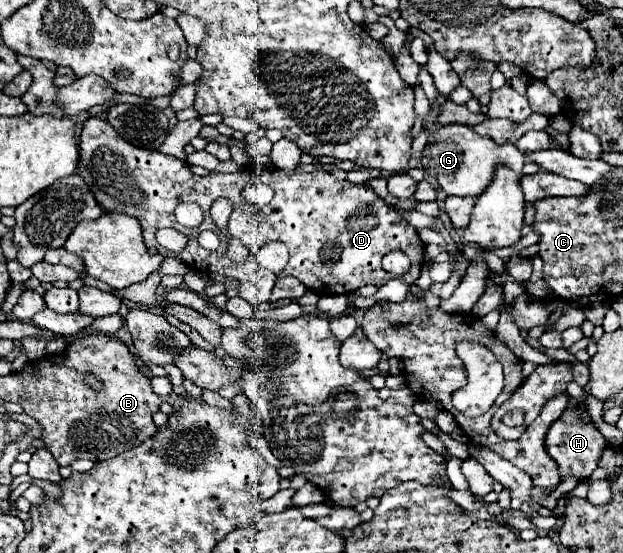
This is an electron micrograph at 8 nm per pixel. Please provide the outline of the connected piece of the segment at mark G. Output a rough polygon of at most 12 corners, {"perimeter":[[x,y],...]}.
{"perimeter":[[466,124],[428,136],[422,168],[446,194],[480,196],[524,156]]}

